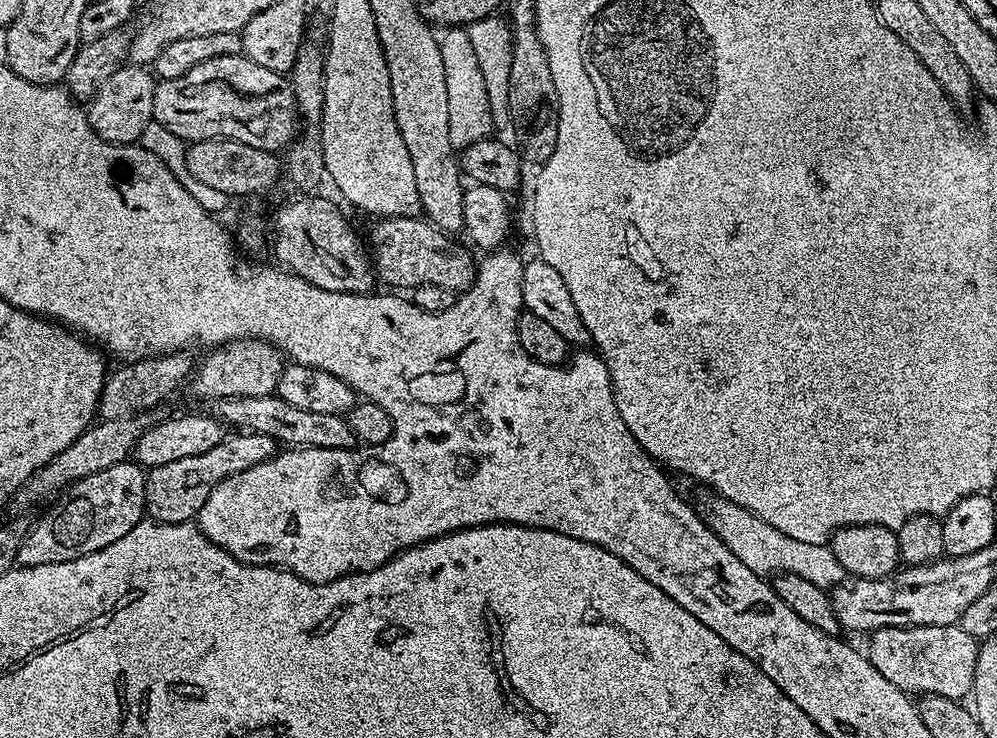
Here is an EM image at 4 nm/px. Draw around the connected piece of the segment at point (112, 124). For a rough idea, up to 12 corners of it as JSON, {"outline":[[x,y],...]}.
{"outline":[[125,63],[87,105],[92,131],[135,144],[158,80]]}

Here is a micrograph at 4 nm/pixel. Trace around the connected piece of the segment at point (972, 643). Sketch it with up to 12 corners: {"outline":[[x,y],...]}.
{"outline":[[959,623],[880,628],[869,662],[917,697],[971,693],[980,649]]}

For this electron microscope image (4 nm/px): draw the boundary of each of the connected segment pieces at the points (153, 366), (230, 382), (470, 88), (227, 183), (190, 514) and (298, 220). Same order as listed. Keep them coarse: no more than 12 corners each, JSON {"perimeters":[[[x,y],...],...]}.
{"perimeters":[[[187,353],[121,363],[99,419],[151,411],[191,375]],[[234,340],[195,373],[209,402],[273,395],[286,360],[265,340]],[[467,29],[440,38],[453,149],[493,131]],[[202,140],[184,155],[193,181],[230,198],[264,192],[275,151]],[[232,435],[194,458],[147,469],[145,513],[195,521],[218,482],[278,451]],[[321,194],[276,212],[276,256],[331,292],[371,293],[366,244]]]}

